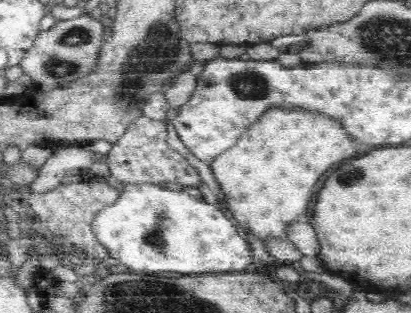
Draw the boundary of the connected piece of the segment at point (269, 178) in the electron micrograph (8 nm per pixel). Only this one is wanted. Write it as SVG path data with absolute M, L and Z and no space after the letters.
M268 110L247 129L239 138L239 142L227 152L215 156L209 162L215 180L219 184L221 194L225 194L225 210L230 214L235 225L245 234L255 236L257 240L269 238L288 238L290 228L299 220L307 220L309 204L315 196L315 186L321 180L323 172L327 172L333 164L355 156L354 144L343 136L343 128L335 124L335 120L323 120L321 116L307 116L305 112L283 112Z

